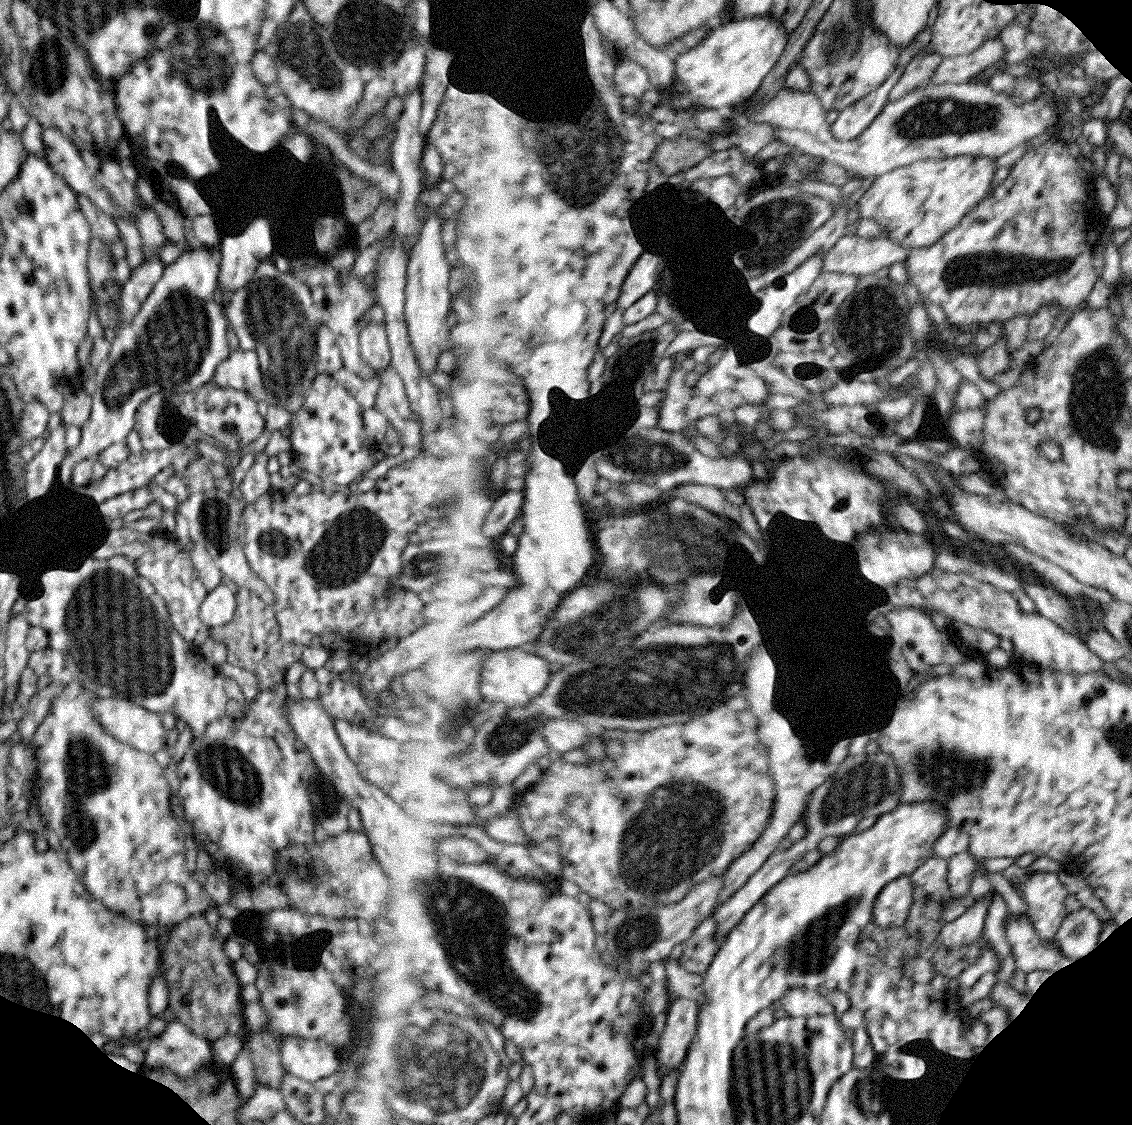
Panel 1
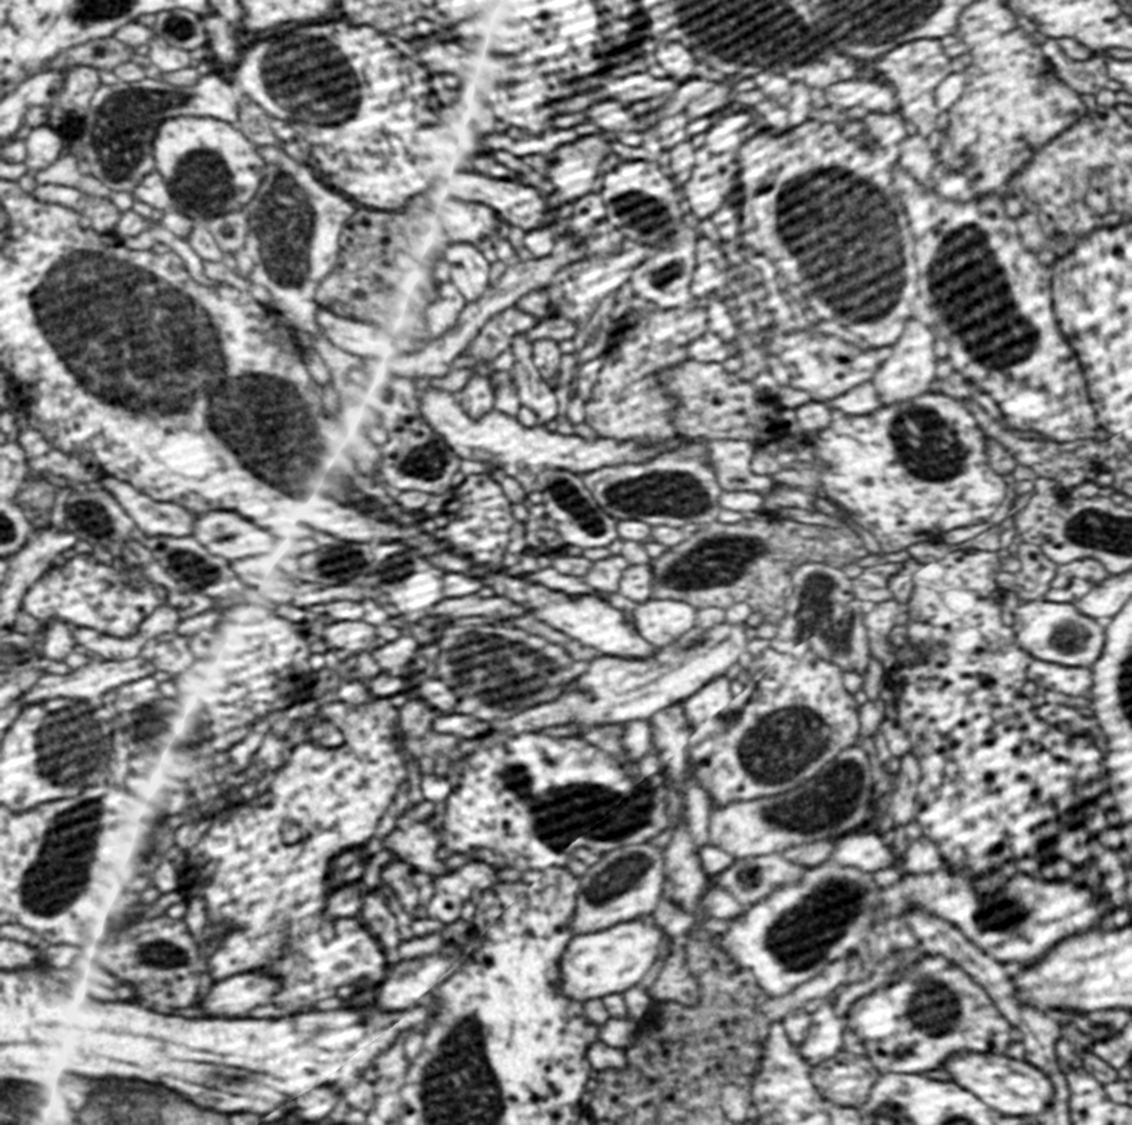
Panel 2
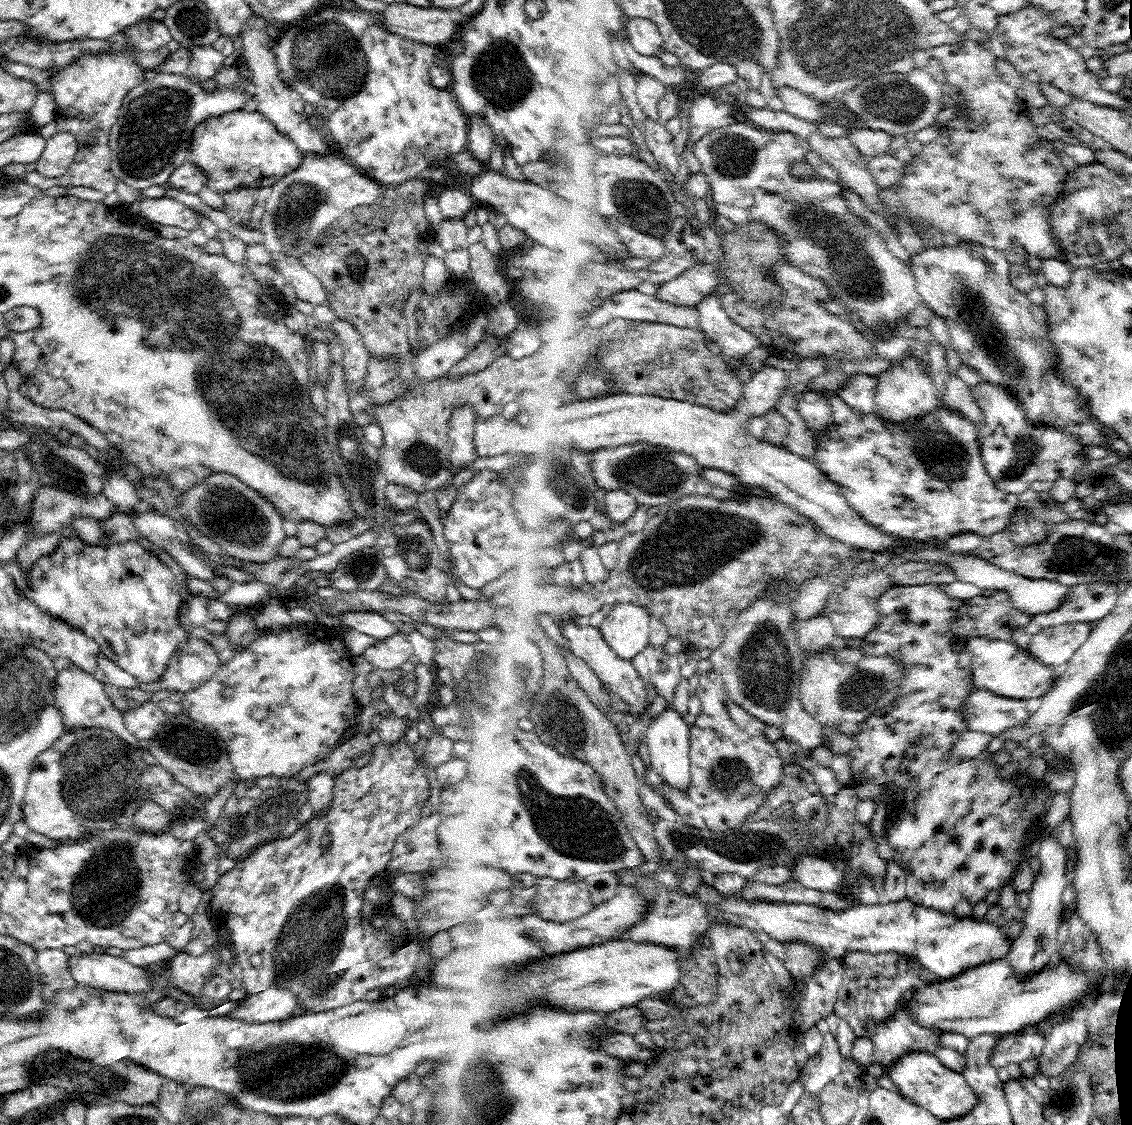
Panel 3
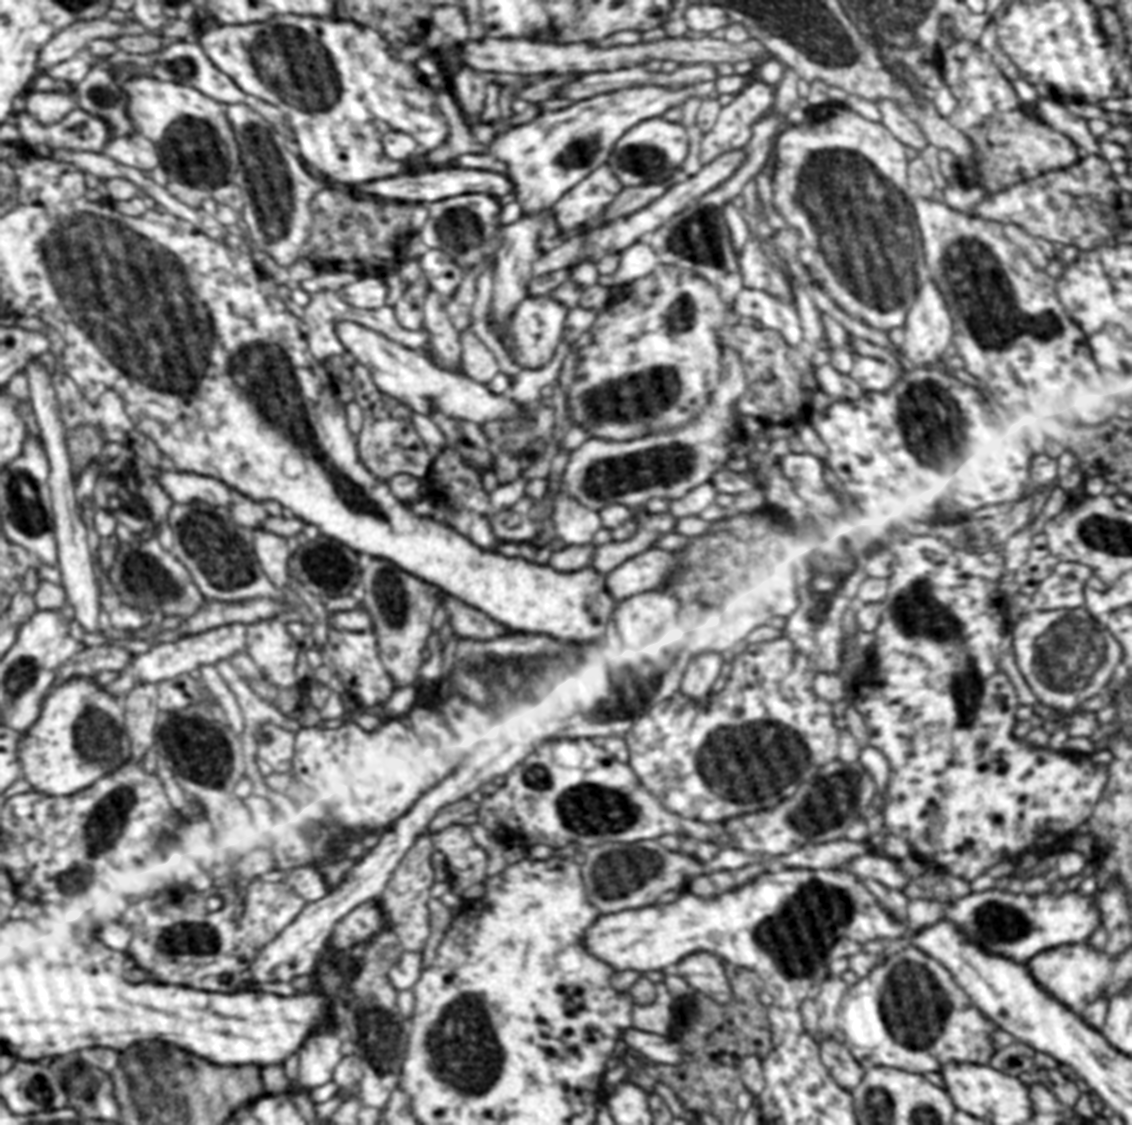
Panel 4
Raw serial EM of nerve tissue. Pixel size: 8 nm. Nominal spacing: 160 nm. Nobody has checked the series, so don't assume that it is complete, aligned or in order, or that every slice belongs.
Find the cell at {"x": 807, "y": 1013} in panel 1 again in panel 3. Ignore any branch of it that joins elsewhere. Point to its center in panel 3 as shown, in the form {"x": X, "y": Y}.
{"x": 815, "y": 1076}

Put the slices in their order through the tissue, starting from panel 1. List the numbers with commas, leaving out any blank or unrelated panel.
1, 4, 2, 3

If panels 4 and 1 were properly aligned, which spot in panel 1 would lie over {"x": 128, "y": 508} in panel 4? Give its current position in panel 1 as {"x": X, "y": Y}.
{"x": 727, "y": 200}

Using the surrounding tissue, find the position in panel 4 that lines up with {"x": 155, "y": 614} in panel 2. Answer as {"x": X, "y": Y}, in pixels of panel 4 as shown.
{"x": 178, "y": 612}

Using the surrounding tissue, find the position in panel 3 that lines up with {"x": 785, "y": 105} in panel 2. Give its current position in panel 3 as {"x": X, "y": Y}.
{"x": 758, "y": 109}

